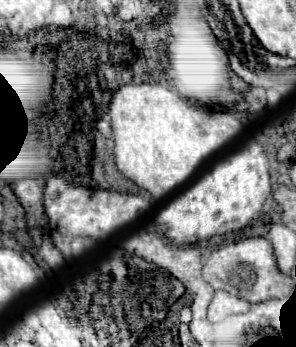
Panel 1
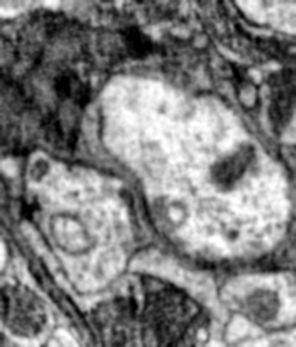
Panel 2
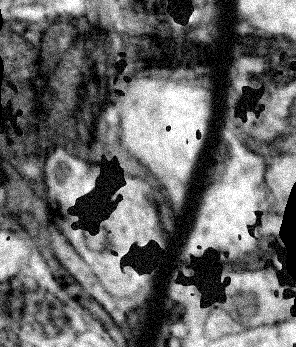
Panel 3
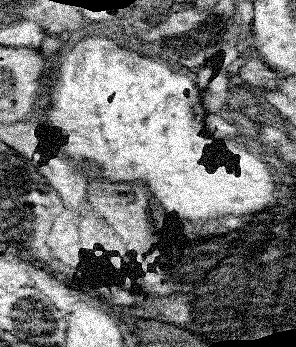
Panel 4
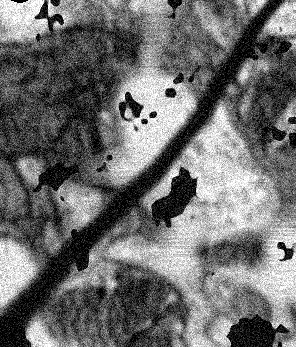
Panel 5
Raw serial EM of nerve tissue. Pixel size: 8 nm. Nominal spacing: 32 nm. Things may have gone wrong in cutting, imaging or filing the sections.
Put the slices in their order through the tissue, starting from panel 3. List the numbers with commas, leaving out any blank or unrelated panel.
3, 2, 1, 5, 4

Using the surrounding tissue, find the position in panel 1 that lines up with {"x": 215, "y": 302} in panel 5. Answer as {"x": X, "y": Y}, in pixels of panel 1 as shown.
{"x": 213, "y": 283}

